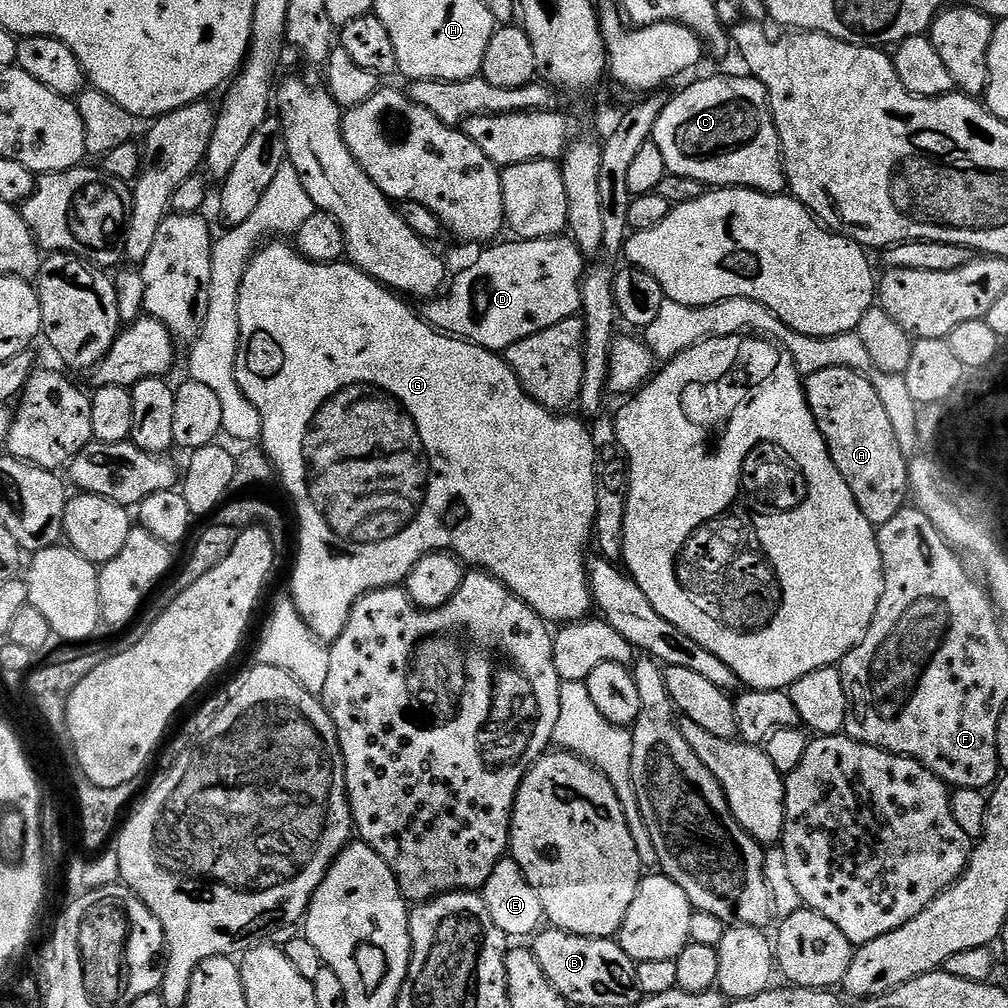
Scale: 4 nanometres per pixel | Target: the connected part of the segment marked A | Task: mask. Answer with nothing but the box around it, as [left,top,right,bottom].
[804,368,910,526]

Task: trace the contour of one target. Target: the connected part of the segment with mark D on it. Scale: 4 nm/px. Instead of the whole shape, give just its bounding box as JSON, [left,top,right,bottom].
[422,234,586,354]

